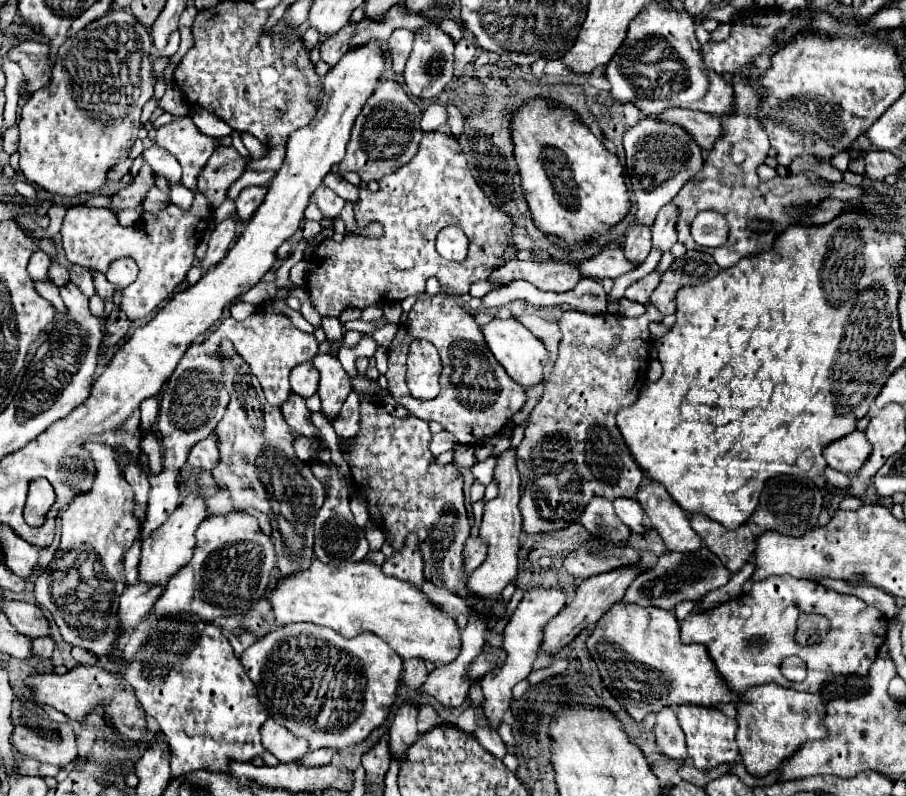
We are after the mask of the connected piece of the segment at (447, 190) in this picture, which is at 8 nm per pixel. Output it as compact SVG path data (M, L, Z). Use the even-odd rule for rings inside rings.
M425 132L423 140L419 144L417 154L411 162L401 166L397 172L381 178L379 190L369 192L367 188L359 188L361 200L355 204L355 220L361 228L367 228L371 222L379 222L383 226L381 238L371 236L355 236L347 234L343 242L335 242L333 238L325 238L311 256L309 276L307 276L307 288L309 288L309 300L311 306L325 318L337 318L345 308L367 308L371 304L383 304L383 302L401 302L407 296L417 296L425 292L425 280L429 276L435 276L441 282L441 288L451 296L461 296L469 292L469 286L477 280L487 280L489 274L495 270L495 262L505 260L505 248L509 244L509 238L513 236L513 222L507 214L497 210L485 194L481 194L481 188L471 178L465 156L461 146L451 134L443 132ZM457 226L461 228L469 238L469 252L463 262L449 262L441 258L435 250L435 238L437 234L447 228Z

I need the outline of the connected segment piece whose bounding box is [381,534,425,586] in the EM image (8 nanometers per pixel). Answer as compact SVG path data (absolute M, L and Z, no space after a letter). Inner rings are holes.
M407 534L403 548L395 550L391 558L383 562L381 568L387 576L395 576L399 580L421 586L425 582L425 576L423 576L423 558L419 552L417 534Z

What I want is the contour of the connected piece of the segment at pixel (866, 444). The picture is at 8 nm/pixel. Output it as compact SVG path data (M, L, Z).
M859 430L841 438L841 442L833 442L829 444L829 448L825 448L825 460L829 468L843 474L857 474L857 470L861 470L869 454L871 442L867 440L865 432Z

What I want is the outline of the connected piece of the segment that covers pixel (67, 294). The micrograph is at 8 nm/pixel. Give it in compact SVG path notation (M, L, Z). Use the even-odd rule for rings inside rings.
M67 282L59 290L61 290L61 298L65 300L65 306L67 306L67 316L85 318L89 314L89 298L73 282Z

